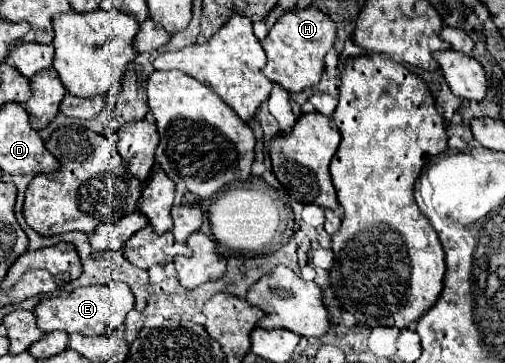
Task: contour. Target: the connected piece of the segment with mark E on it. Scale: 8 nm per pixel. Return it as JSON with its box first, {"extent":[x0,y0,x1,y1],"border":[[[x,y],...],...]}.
{"extent":[35,283,133,335],"border":[[[109,283],[109,285],[91,285],[91,287],[77,287],[67,297],[49,297],[43,299],[35,309],[37,327],[43,333],[49,331],[65,331],[65,333],[81,333],[81,335],[103,335],[107,329],[117,329],[123,325],[125,315],[133,309],[133,293],[125,283]]]}

